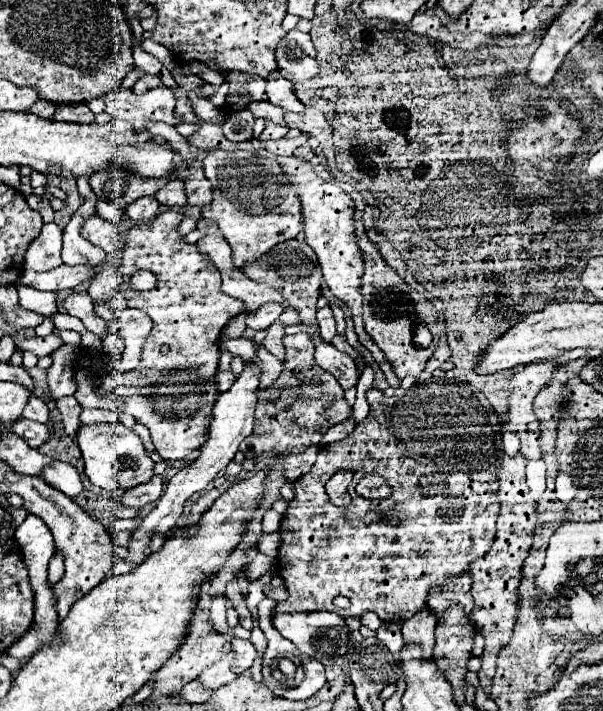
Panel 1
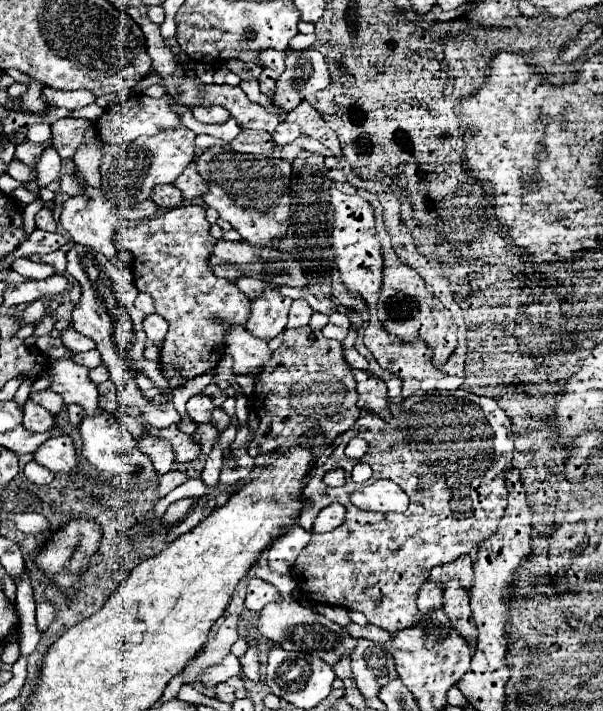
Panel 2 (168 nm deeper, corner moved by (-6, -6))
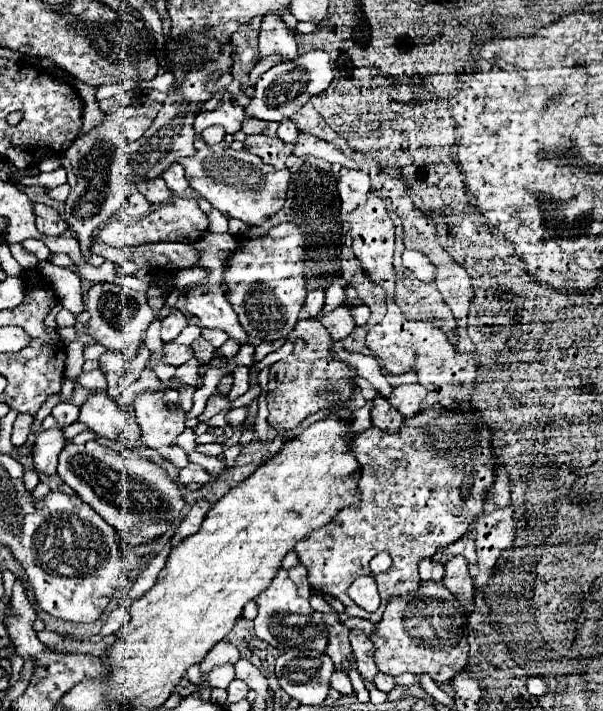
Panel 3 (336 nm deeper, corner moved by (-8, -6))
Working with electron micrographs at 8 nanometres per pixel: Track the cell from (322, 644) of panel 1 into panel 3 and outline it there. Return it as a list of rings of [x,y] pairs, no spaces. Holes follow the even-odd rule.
[[[280,570],[276,574],[270,588],[266,588],[256,598],[256,604],[258,604],[258,616],[254,618],[254,632],[260,640],[280,650],[298,648],[298,650],[324,652],[328,644],[328,632],[326,632],[326,624],[322,622],[322,614],[312,610],[310,602],[298,594],[298,588],[288,578],[286,570]]]

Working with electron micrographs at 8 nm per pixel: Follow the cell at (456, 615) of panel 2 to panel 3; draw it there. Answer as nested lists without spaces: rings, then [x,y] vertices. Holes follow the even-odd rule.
[[[462,556],[450,558],[444,570],[442,584],[458,598],[458,602],[466,608],[466,612],[474,610],[474,582],[468,572],[468,562]]]

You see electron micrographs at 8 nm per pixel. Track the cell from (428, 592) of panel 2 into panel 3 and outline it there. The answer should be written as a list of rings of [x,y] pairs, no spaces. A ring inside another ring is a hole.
[[[420,560],[420,580],[428,582],[428,580],[436,580],[442,582],[442,574],[444,574],[444,564],[430,560]]]

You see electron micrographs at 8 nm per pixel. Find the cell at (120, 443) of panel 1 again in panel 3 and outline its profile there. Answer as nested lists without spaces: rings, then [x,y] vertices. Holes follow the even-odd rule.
[[[108,390],[90,392],[86,402],[80,406],[80,422],[88,424],[92,432],[106,440],[116,440],[124,421],[126,412],[114,398],[110,398]]]

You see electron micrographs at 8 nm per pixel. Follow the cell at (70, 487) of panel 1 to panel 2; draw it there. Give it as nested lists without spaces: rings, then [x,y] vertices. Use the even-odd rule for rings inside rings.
[[[34,460],[24,466],[24,476],[26,476],[30,482],[34,482],[34,484],[50,484],[50,482],[54,480],[54,472],[50,472],[48,468],[36,464]]]

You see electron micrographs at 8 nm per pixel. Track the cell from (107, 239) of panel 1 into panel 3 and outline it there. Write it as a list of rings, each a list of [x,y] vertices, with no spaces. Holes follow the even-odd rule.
[[[104,112],[104,120],[96,128],[92,128],[88,134],[80,136],[60,158],[62,166],[68,172],[68,184],[72,188],[72,192],[66,200],[64,220],[78,234],[78,242],[80,242],[80,248],[84,254],[92,246],[94,232],[104,222],[108,222],[114,214],[118,214],[130,196],[132,184],[126,180],[126,176],[122,176],[120,172],[116,172],[112,168],[118,148],[122,148],[126,144],[128,144],[126,138],[122,136],[122,132],[116,128],[116,124],[112,120],[112,112]]]

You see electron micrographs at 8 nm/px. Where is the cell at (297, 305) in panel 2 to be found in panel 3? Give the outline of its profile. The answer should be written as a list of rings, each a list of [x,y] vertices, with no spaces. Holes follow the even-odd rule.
[[[312,290],[306,298],[306,304],[304,304],[306,312],[310,316],[316,316],[322,310],[322,306],[324,306],[324,290]]]

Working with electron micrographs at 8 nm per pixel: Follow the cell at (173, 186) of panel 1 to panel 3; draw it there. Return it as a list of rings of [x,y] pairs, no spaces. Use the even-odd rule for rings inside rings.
[[[162,178],[138,182],[136,188],[138,188],[138,192],[144,194],[152,204],[162,204],[162,202],[168,202],[168,200],[172,198],[172,192],[170,192],[170,188],[164,184]]]

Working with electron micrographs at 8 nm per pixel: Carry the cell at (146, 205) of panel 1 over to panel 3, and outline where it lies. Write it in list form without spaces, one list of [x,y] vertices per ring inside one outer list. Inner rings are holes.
[[[132,192],[122,210],[124,210],[130,218],[142,218],[142,216],[150,210],[150,202],[148,202],[140,192]]]

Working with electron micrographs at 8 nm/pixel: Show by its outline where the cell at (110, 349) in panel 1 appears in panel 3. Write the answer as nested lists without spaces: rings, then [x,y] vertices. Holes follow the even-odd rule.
[[[210,272],[210,278],[206,284],[192,286],[184,292],[186,296],[186,310],[190,310],[194,316],[198,316],[198,326],[188,326],[178,336],[176,344],[186,344],[196,340],[196,330],[202,328],[220,328],[230,338],[246,342],[248,334],[242,330],[236,312],[226,300],[226,294],[222,290],[222,272]]]

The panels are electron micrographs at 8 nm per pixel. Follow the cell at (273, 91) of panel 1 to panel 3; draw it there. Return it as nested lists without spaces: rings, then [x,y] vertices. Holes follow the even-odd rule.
[[[268,16],[262,18],[262,28],[260,28],[260,58],[266,58],[274,52],[282,54],[284,60],[294,60],[296,58],[296,38],[288,30],[288,26],[282,22],[282,18]]]

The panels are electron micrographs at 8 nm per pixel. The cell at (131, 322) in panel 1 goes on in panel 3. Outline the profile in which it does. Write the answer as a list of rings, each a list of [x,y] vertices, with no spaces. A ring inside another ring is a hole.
[[[174,312],[162,320],[162,330],[160,330],[160,340],[162,342],[172,342],[178,338],[178,334],[188,326],[188,318],[184,312]]]

